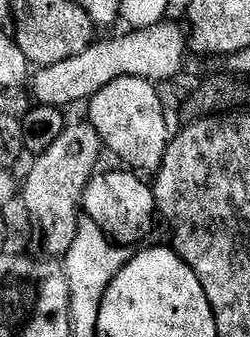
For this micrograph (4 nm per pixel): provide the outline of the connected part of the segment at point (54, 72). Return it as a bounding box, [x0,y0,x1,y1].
[29,22,189,109]

